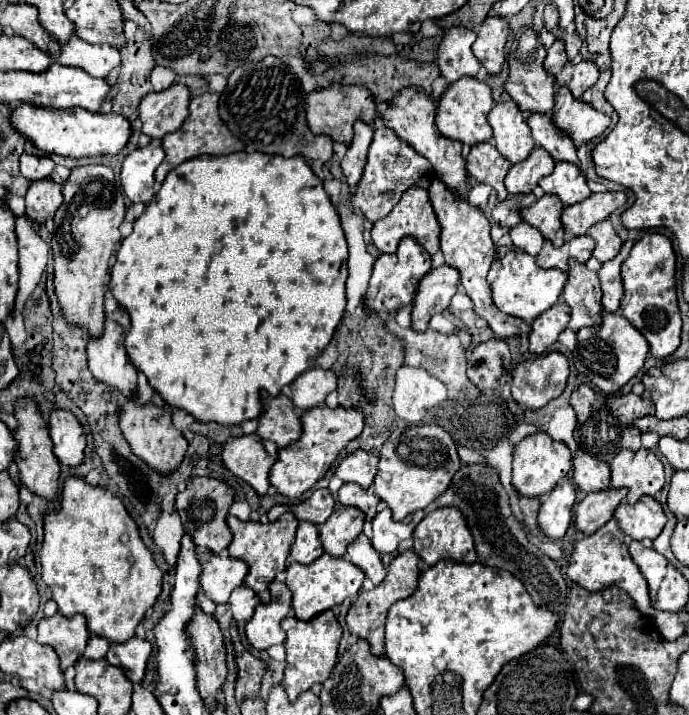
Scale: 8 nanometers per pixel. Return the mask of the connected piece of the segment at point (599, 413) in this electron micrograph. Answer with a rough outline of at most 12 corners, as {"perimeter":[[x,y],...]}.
{"perimeter":[[582,384],[570,404],[574,440],[610,462],[636,452],[632,422],[650,412],[648,396],[606,396]]}

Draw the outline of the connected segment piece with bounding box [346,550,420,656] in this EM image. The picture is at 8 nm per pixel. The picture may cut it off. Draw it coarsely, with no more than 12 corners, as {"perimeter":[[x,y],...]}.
{"perimeter":[[418,554],[390,562],[382,584],[362,590],[346,614],[350,632],[384,654],[388,608],[414,594]]}

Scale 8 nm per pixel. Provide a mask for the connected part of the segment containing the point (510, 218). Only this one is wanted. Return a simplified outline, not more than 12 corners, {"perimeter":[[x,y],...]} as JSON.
{"perimeter":[[534,194],[492,198],[490,218],[512,228],[522,222],[520,210],[536,202]]}

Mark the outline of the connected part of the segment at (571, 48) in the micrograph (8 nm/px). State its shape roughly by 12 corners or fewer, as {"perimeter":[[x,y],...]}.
{"perimeter":[[558,28],[556,38],[564,40],[566,54],[578,54],[582,38],[576,32]]}

